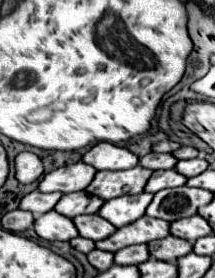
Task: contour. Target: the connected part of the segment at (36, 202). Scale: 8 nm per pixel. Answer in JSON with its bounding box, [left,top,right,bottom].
[19,191,61,217]

